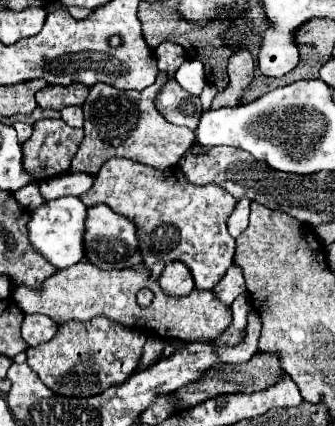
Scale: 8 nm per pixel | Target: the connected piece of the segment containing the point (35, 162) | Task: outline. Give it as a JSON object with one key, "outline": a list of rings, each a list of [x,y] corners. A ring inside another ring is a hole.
{"outline":[[[40,119],[40,121],[36,121],[32,137],[22,145],[22,153],[24,153],[22,165],[24,165],[26,173],[36,177],[38,181],[68,173],[82,137],[84,137],[84,129],[68,127],[68,125],[64,125],[62,119]]]}

